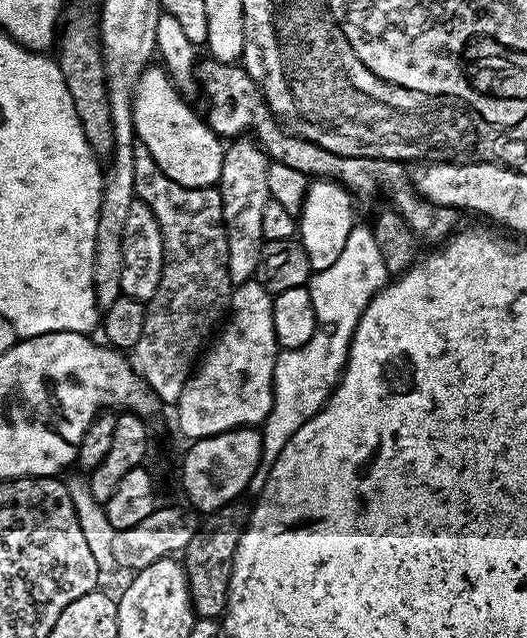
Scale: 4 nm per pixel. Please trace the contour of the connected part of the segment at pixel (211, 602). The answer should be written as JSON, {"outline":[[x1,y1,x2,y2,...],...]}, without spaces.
{"outline":[[233,502,219,508,201,523,182,551,182,563,188,579,192,610,197,617,216,620,224,615,224,608,228,604,228,587,234,554,238,550,238,542,242,538,244,527,248,524,249,511,249,505,247,503,244,505,244,502]]}

